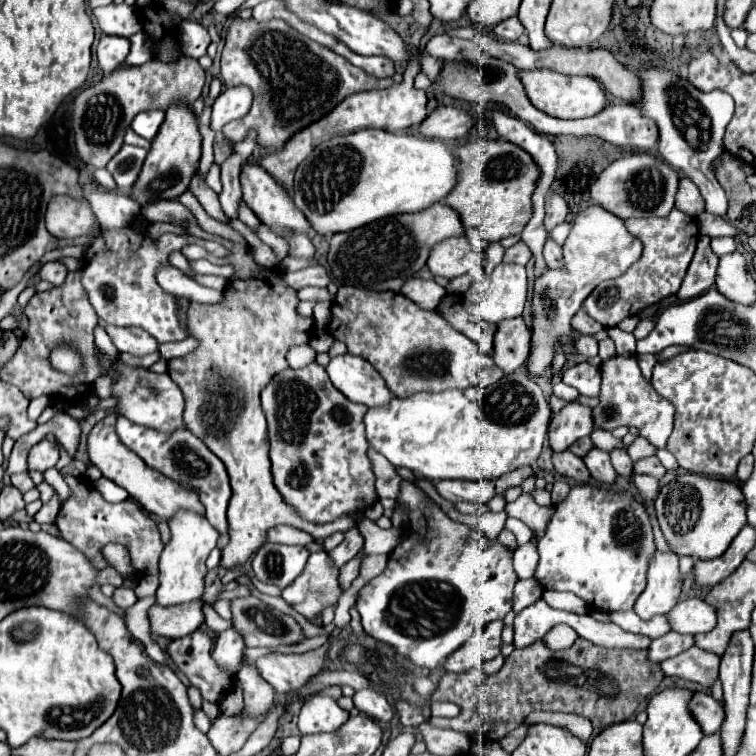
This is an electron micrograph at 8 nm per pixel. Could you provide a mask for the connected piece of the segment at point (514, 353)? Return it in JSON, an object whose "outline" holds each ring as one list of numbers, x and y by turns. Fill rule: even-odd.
{"outline":[[512,318,512,320,502,320,498,324,496,336,494,336,494,350,492,350,492,360,494,364,504,372,510,374,518,370,520,366,526,364,526,356,530,354,530,328,522,318]]}

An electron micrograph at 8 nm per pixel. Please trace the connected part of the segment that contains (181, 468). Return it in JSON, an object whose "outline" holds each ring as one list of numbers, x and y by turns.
{"outline":[[118,416,118,420,116,420,116,434,118,434,120,442,126,448,130,448,132,452,136,452,150,468,162,472,164,476,182,484,188,490,202,492,200,502,206,508,208,522,220,534,228,532,228,522,226,522,226,508,228,508,228,500,230,500,228,472,226,472,222,460,218,456,214,456,206,448,206,444,202,444,202,440,192,436,190,430,164,434,164,432,158,432,158,430,152,430,152,428,146,428,146,426,138,426,138,424,126,420,124,416]]}

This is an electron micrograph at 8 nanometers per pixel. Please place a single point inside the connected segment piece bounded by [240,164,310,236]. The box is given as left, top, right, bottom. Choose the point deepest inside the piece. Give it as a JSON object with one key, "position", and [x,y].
{"position":[270,202]}

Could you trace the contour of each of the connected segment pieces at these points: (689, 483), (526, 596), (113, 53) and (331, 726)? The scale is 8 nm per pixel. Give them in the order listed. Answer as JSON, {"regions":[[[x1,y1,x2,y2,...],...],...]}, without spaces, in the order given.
{"regions":[[[680,474,660,490,656,498,656,514,670,550,696,560,722,556,746,524,746,506,736,482,694,474]],[[536,578,518,580,516,588,514,588,514,612,520,612,526,606,534,604,542,596,542,592,544,592,544,588,538,584]],[[102,34,98,48,96,48,96,56,98,56,98,64,104,70,104,74,112,74,126,60,128,52,130,52,128,38]],[[314,694,306,698,300,714,298,714,298,730,300,734,320,734,320,732,334,732,346,720,348,712,342,710,336,700,326,694]]]}

